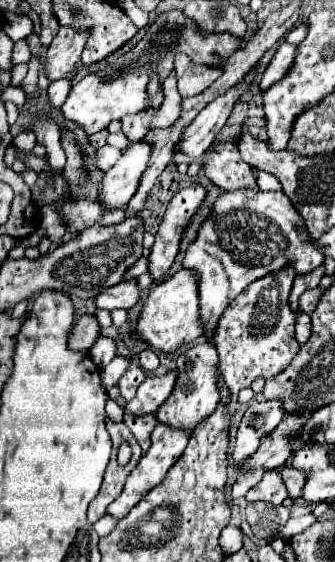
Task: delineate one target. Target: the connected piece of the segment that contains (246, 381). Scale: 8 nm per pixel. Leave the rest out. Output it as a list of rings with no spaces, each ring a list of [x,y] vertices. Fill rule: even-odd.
[[[287,266],[287,270],[277,270],[275,274],[267,274],[267,278],[255,280],[231,302],[231,306],[221,316],[215,332],[215,346],[219,354],[221,376],[225,378],[233,398],[237,398],[241,388],[249,388],[255,378],[267,380],[277,376],[299,352],[299,344],[293,336],[295,314],[289,308],[293,278],[295,270]]]

